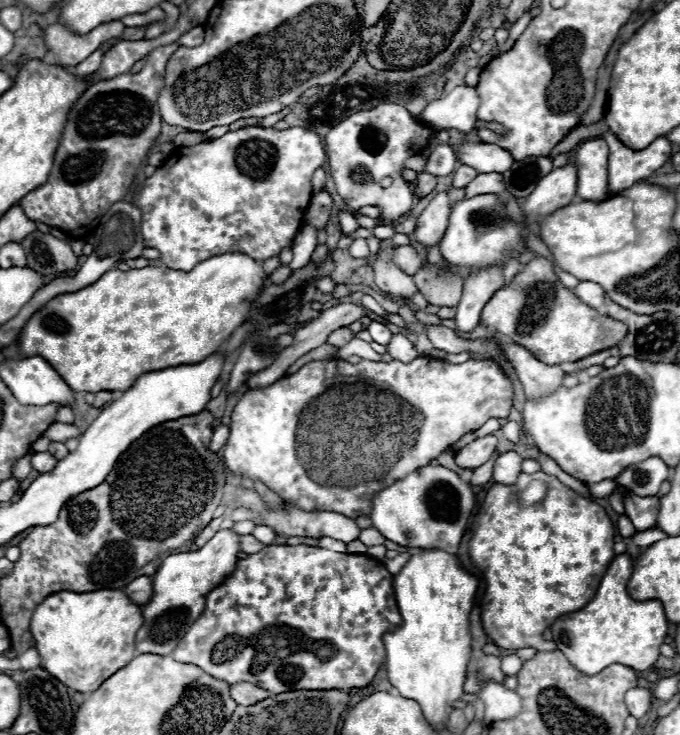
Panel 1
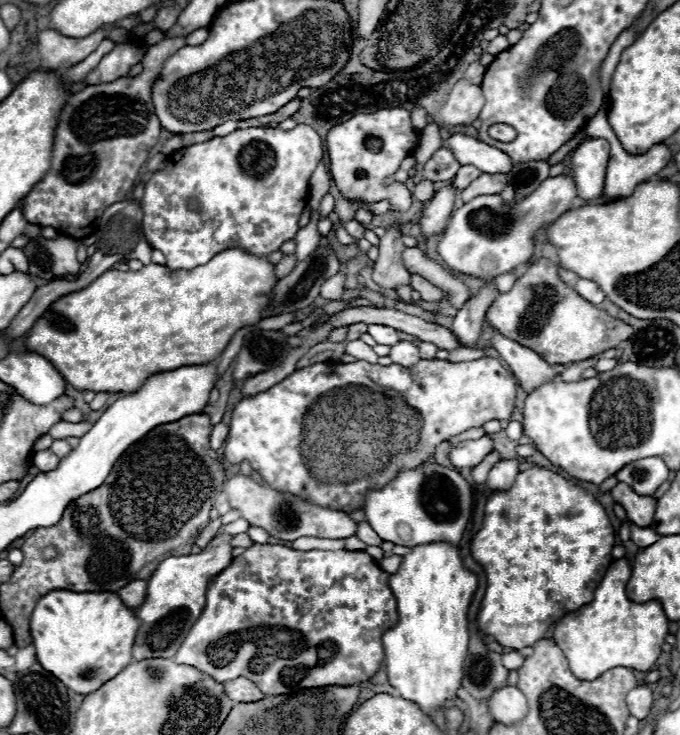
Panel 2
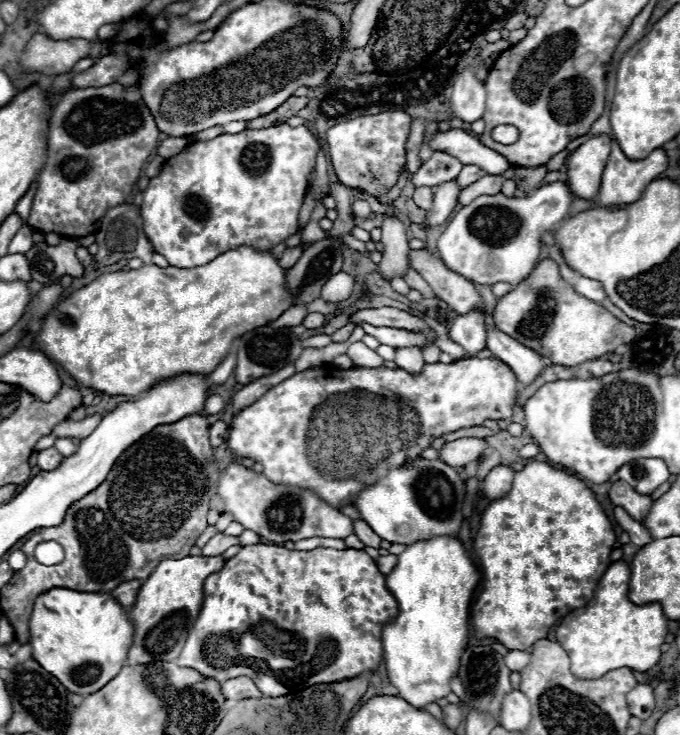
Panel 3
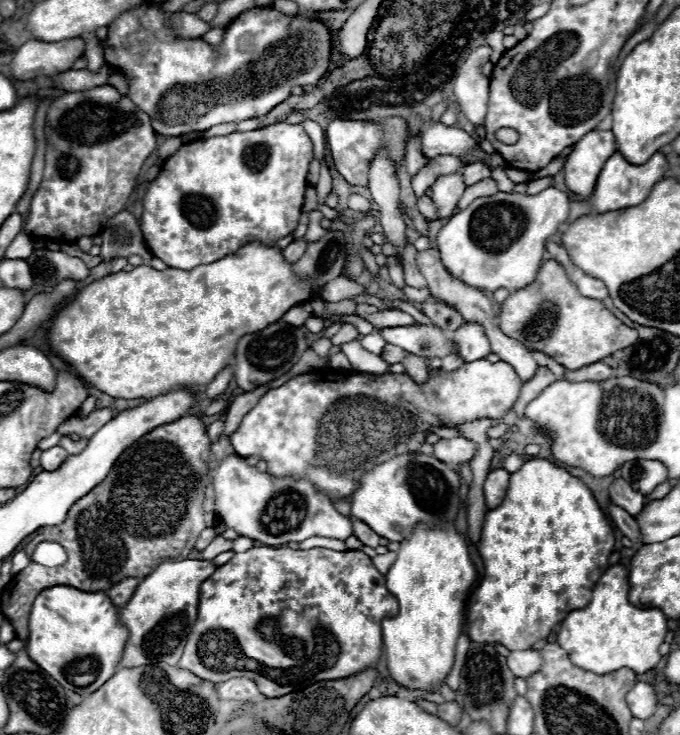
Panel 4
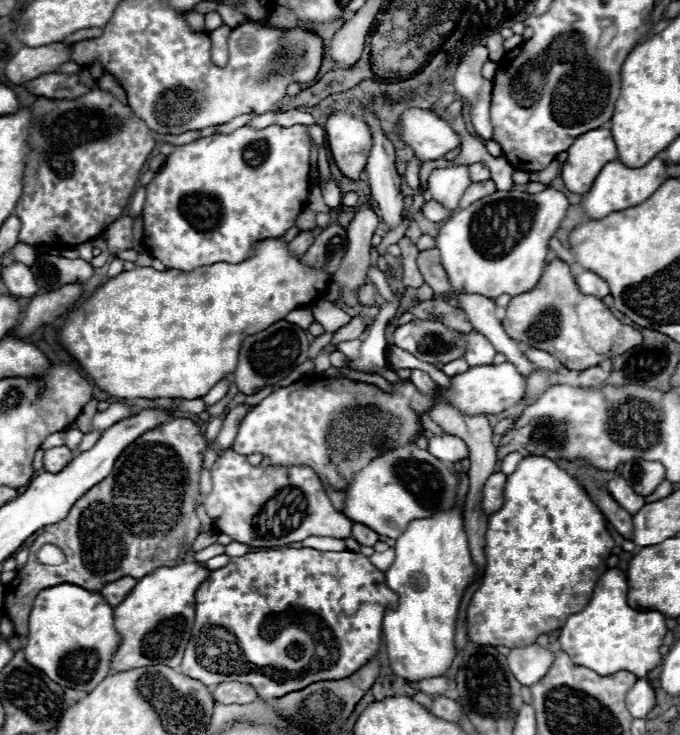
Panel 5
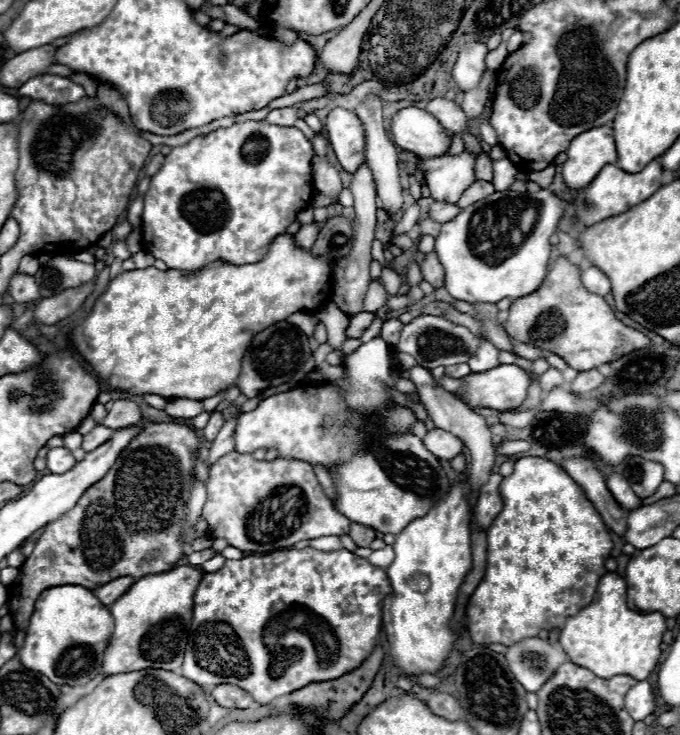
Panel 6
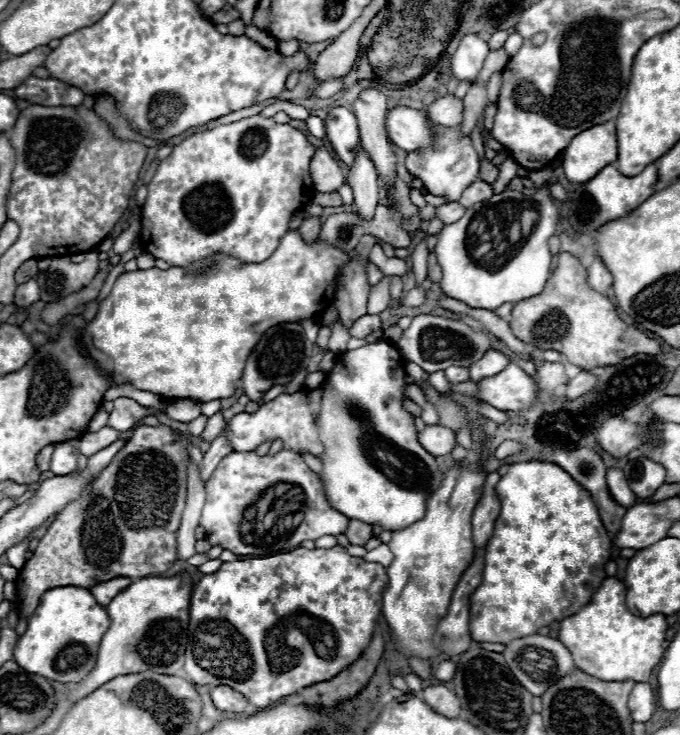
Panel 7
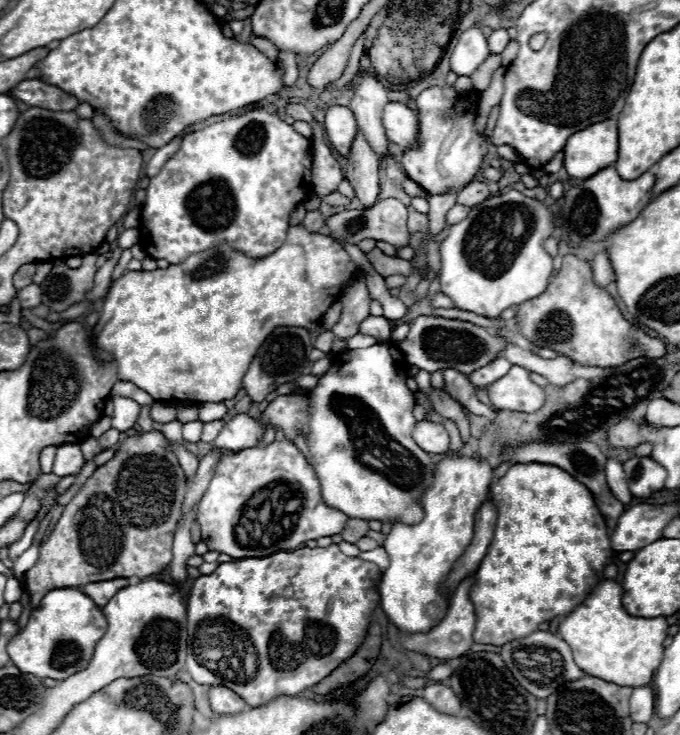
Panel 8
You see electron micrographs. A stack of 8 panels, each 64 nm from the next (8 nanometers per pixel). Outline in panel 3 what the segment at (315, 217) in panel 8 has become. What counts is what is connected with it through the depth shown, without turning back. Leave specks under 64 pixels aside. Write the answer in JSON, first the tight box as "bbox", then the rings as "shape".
{"bbox":[280,246,302,270],"shape":[[[302,246],[286,248],[286,250],[284,250],[284,254],[280,256],[280,264],[282,264],[282,268],[290,270],[290,268],[298,262],[298,258],[300,258],[300,256],[302,256]]]}

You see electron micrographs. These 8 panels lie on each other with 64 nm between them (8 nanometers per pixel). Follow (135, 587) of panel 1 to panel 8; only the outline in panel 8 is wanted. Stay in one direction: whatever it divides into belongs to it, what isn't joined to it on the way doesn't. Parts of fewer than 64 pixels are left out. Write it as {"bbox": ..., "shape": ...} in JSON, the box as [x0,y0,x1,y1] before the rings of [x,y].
{"bbox":[78,578,130,608],"shape":[[[114,578],[114,580],[84,584],[84,586],[78,586],[78,590],[82,590],[84,594],[88,594],[96,602],[96,606],[102,608],[104,602],[108,602],[108,598],[112,598],[112,594],[116,594],[116,590],[122,590],[128,584],[130,584],[128,578]]]}

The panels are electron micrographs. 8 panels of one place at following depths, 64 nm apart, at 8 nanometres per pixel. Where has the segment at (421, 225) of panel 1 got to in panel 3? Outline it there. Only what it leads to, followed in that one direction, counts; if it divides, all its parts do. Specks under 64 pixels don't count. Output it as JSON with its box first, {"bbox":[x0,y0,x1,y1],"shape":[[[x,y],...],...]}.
{"bbox":[426,180,460,226],"shape":[[[454,180],[442,182],[434,188],[434,204],[432,210],[426,214],[426,224],[428,226],[438,226],[444,224],[448,220],[448,216],[454,212],[456,204],[458,204],[458,196],[460,196],[460,186]]]}

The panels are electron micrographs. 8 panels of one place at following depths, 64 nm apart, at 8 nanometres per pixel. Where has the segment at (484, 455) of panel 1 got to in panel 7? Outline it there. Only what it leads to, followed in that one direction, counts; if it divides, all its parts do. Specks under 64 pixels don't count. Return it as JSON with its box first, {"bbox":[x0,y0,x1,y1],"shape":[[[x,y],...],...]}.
{"bbox":[418,424,454,456],"shape":[[[438,424],[426,426],[422,432],[418,432],[418,442],[432,456],[446,456],[454,448],[454,432]]]}

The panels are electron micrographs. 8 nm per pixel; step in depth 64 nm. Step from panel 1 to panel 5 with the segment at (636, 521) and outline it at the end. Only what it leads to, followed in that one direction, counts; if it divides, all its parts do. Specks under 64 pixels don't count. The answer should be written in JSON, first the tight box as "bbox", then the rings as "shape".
{"bbox":[608,478,644,514],"shape":[[[612,478],[610,482],[608,482],[608,492],[612,494],[612,498],[624,508],[624,510],[628,510],[630,514],[636,514],[642,506],[644,506],[644,496],[640,496],[640,494],[636,494],[630,486],[628,486],[628,482],[624,480],[624,478]]]}

